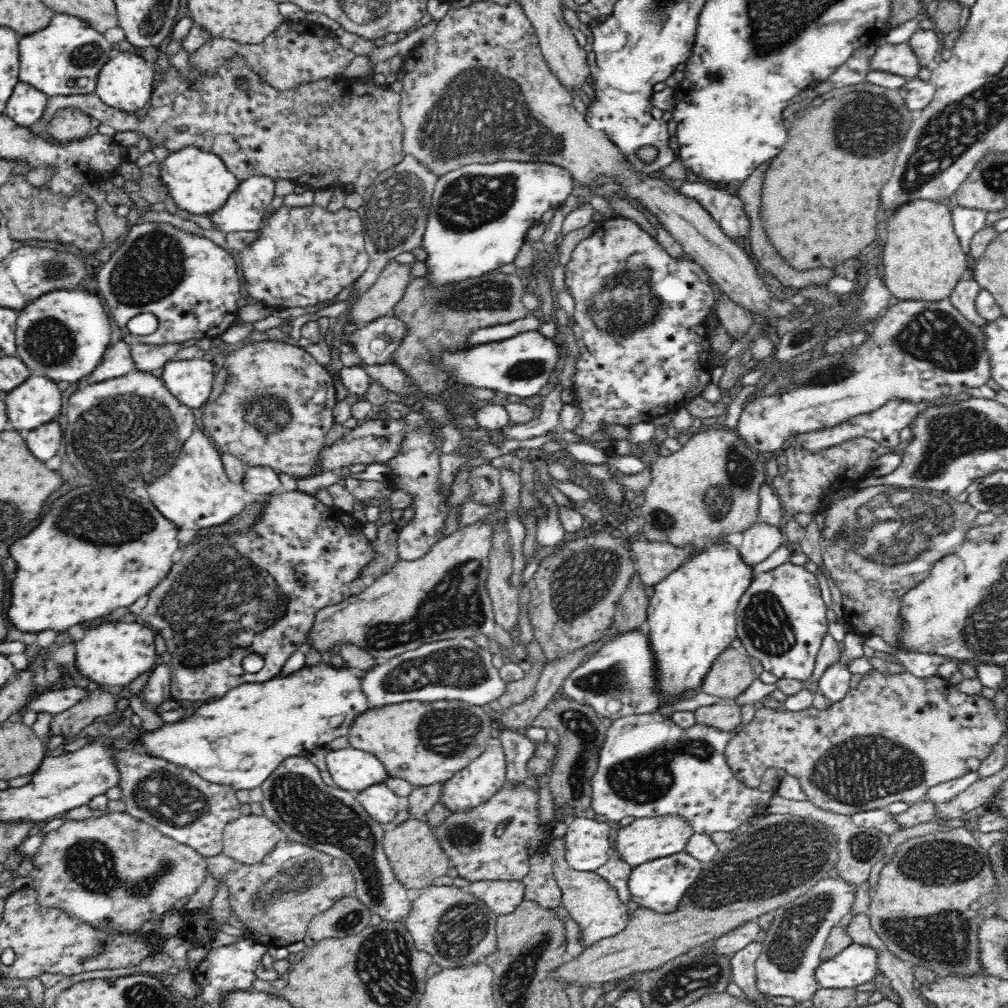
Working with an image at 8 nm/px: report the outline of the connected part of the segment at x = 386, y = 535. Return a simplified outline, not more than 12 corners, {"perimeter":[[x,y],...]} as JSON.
{"perimeter":[[392,522],[377,527],[376,556],[362,568],[370,582],[399,561],[398,529]]}

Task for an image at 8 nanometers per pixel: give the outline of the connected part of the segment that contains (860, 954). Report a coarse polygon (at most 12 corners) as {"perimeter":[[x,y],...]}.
{"perimeter":[[853,943],[818,966],[822,988],[872,982],[878,952]]}

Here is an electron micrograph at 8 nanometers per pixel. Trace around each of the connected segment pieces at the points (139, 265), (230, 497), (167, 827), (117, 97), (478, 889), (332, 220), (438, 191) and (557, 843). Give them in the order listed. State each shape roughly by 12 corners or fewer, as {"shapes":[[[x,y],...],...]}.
{"shapes":[[[170,223],[131,225],[96,274],[129,337],[151,345],[234,325],[238,265]],[[200,430],[148,486],[178,528],[224,525],[256,496]],[[114,748],[125,811],[202,856],[241,817],[231,786]],[[117,52],[95,93],[134,114],[151,102],[157,72],[138,53]],[[521,881],[470,882],[470,894],[497,915],[524,902]],[[282,205],[240,251],[250,300],[334,299],[368,268],[357,211]],[[545,162],[470,164],[438,177],[426,284],[514,262],[574,192]],[[549,840],[561,906],[584,949],[625,930],[630,908],[596,871],[571,869]]]}

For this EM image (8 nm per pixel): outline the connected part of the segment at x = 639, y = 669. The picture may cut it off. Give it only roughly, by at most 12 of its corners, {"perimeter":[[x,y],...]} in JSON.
{"perimeter":[[641,627],[603,641],[559,693],[614,721],[658,711]]}

